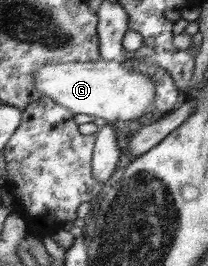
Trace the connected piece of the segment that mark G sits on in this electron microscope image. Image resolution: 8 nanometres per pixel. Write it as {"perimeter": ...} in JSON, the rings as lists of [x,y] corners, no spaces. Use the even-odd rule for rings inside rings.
{"perimeter":[[[118,61],[60,62],[40,66],[35,73],[36,89],[42,97],[58,102],[72,113],[89,115],[108,123],[138,120],[150,113],[157,86],[152,77]]]}

